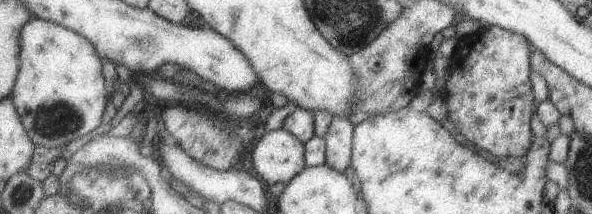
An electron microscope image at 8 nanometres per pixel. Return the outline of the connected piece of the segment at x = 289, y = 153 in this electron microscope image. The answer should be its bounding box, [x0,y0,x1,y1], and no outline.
[251,128,307,185]

